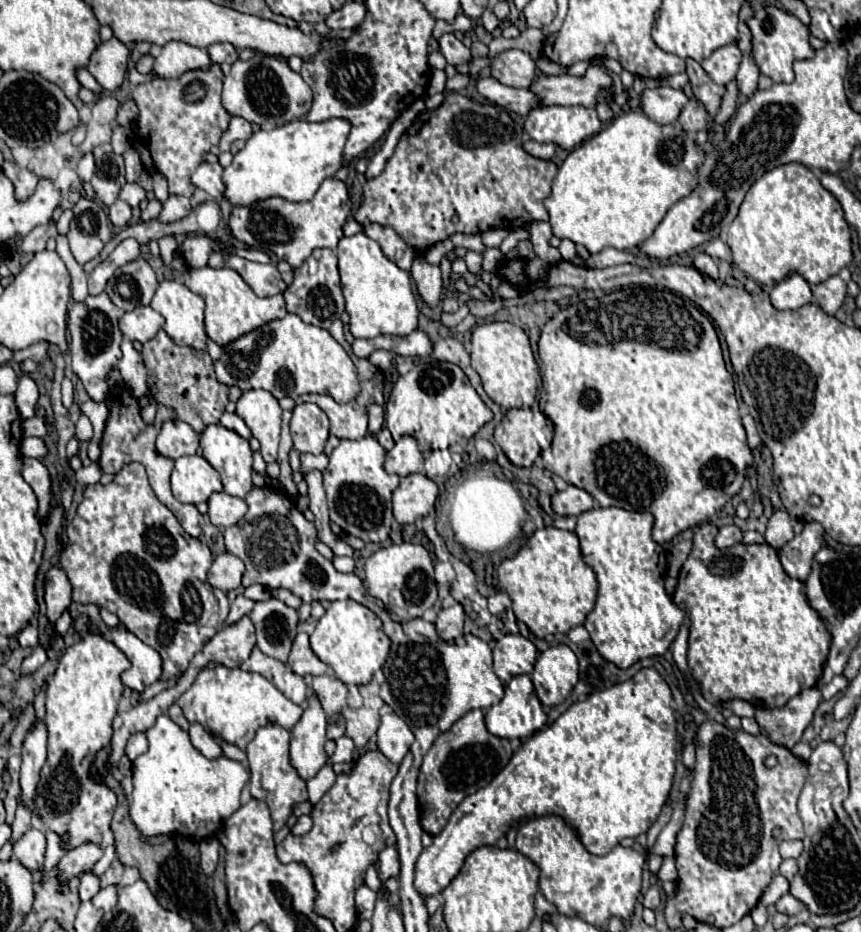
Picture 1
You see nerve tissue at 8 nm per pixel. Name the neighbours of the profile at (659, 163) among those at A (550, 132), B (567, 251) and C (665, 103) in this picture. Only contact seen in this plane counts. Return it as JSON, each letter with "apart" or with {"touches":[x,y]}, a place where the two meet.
{"A":{"touches":[587,138]},"B":{"touches":[569,239]},"C":{"touches":[654,120]}}

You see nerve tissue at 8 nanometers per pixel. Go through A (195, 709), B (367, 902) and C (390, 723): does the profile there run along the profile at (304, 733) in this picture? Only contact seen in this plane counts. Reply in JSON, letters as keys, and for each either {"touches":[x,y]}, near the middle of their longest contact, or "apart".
{"A":{"touches":[298,721]},"B":"apart","C":"apart"}

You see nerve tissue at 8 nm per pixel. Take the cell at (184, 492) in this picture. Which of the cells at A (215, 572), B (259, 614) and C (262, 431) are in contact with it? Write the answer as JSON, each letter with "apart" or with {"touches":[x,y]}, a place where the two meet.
{"A":"apart","B":"apart","C":"apart"}

